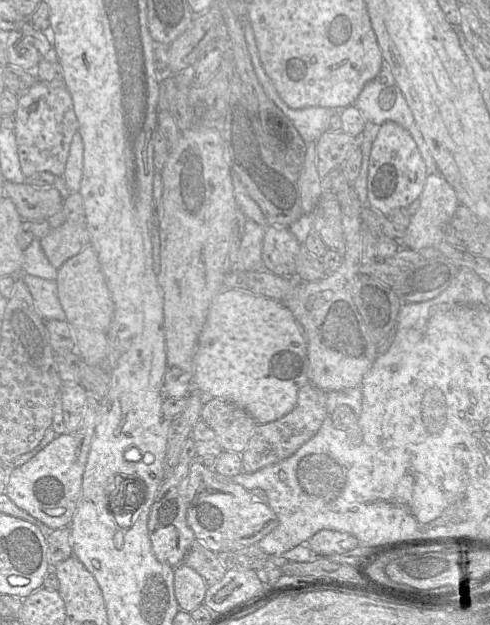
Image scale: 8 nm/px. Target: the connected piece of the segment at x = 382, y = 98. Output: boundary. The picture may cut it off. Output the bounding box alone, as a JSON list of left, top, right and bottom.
[352,60,429,162]

